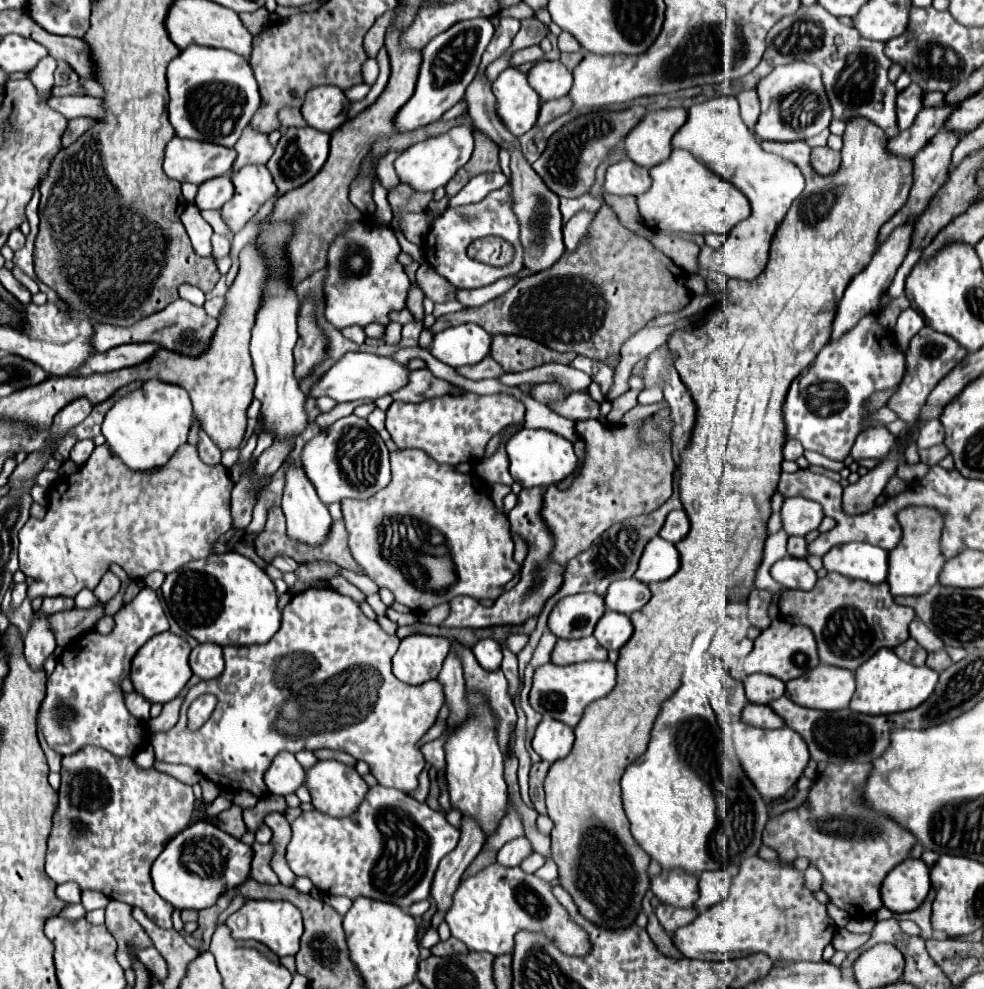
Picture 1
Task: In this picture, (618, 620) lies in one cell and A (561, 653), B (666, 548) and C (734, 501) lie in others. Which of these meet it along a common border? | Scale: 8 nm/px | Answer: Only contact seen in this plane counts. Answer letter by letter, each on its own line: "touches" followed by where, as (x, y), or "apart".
A: touches (599, 643)
B: apart
C: touches (631, 634)

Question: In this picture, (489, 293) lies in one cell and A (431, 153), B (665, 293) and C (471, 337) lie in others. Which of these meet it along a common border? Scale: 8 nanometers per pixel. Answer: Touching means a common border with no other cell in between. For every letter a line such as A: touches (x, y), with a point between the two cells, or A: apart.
A: apart
B: touches (492, 299)
C: apart

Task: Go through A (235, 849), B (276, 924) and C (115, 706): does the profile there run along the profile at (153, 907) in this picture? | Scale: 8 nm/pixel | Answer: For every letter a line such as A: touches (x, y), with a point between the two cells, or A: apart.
A: touches (155, 860)
B: apart
C: touches (103, 749)

